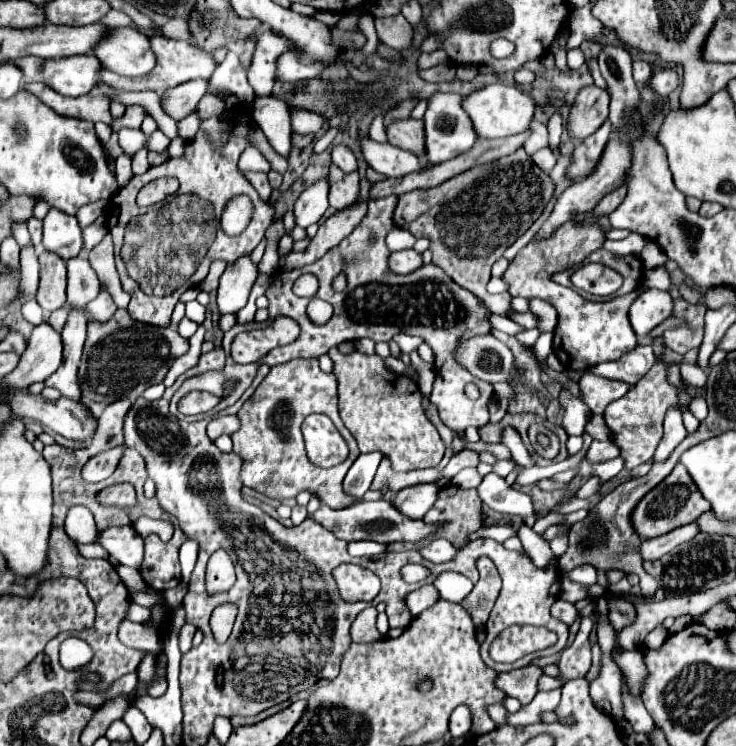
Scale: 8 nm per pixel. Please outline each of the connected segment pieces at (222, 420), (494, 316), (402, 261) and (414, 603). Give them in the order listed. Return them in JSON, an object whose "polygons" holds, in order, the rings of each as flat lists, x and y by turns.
{"polygons":[[[220,416,208,424,208,436,216,440,222,434,234,434,238,428,240,428,238,416]],[[488,313,491,326,509,335,516,335,525,329,512,322,508,317,497,313]],[[412,248,402,252,392,252,388,264,390,264,390,270,396,274,410,274,422,266,422,256]],[[426,584,426,586,420,586,418,590,414,590,406,596,406,606,408,606,412,616,418,616,422,610,432,606,432,602,436,602,436,598,438,598,438,594,436,594,434,586]]]}

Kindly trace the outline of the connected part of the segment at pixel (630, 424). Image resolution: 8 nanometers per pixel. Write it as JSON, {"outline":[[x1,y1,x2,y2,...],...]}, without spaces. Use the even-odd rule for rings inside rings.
{"outline":[[668,362,654,364,652,372,646,374,624,398,611,402,604,410,604,422,612,432,612,442,620,448,620,456,628,470,644,464,652,458,660,438,662,438,662,422,668,408,680,408,678,388,668,382]]}

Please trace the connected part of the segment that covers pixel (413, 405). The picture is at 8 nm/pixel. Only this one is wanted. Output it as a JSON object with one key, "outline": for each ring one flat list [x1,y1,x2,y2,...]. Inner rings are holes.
{"outline":[[332,348,328,354,334,362,334,376,338,380,340,418,356,438,360,453,381,452,390,460,392,469,400,472,436,467,444,456,445,445,438,430,424,416,418,384,388,370,384,360,376,354,368,356,358,350,342,354,338,348]]}

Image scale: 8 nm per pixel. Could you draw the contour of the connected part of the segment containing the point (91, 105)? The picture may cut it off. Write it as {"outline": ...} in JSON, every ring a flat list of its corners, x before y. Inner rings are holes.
{"outline":[[32,82,32,84,24,84,22,86,26,92,34,94,36,98,40,98,46,106,54,108,58,114,64,116,72,116,72,118,88,118,92,122,102,120,104,124,112,126,112,116,110,116,110,100,106,96,78,96,78,98,68,98,68,96,60,96,52,90,48,90,48,86,42,86,42,82]]}

